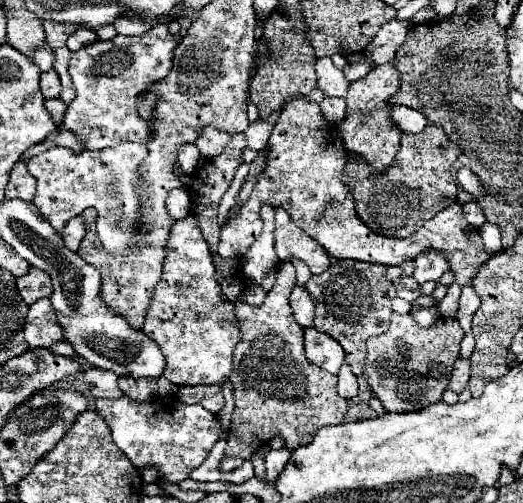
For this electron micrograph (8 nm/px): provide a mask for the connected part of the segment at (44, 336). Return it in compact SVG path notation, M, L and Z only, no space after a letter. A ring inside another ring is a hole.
M41 298L29 306L23 334L29 348L51 348L55 342L65 340L63 328L59 328L57 314L49 298Z

